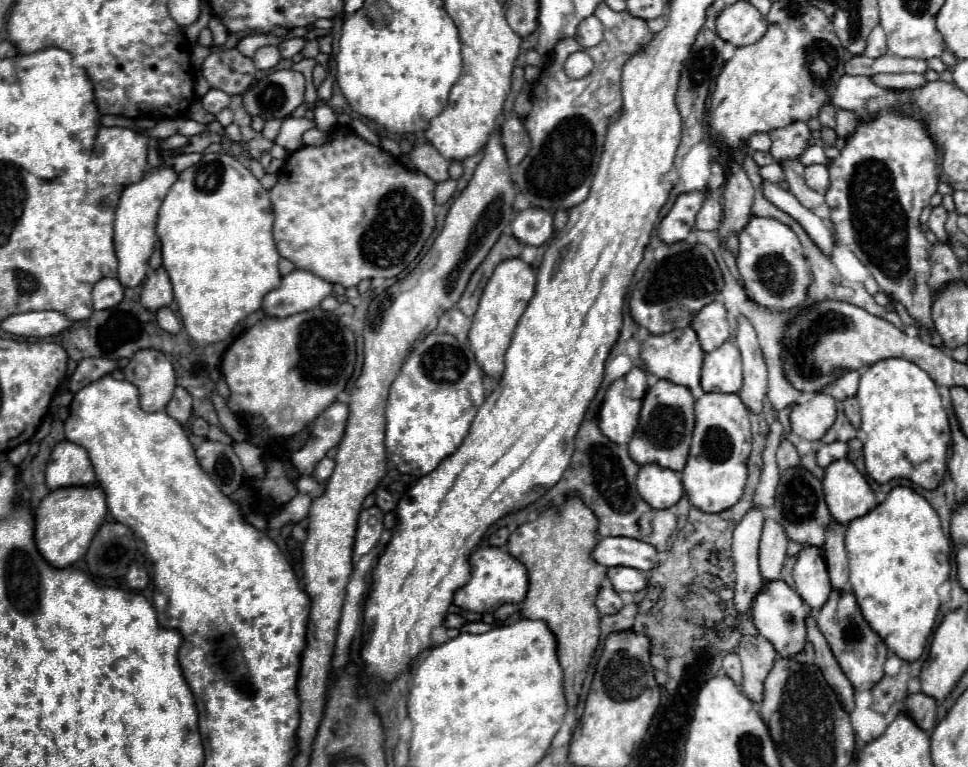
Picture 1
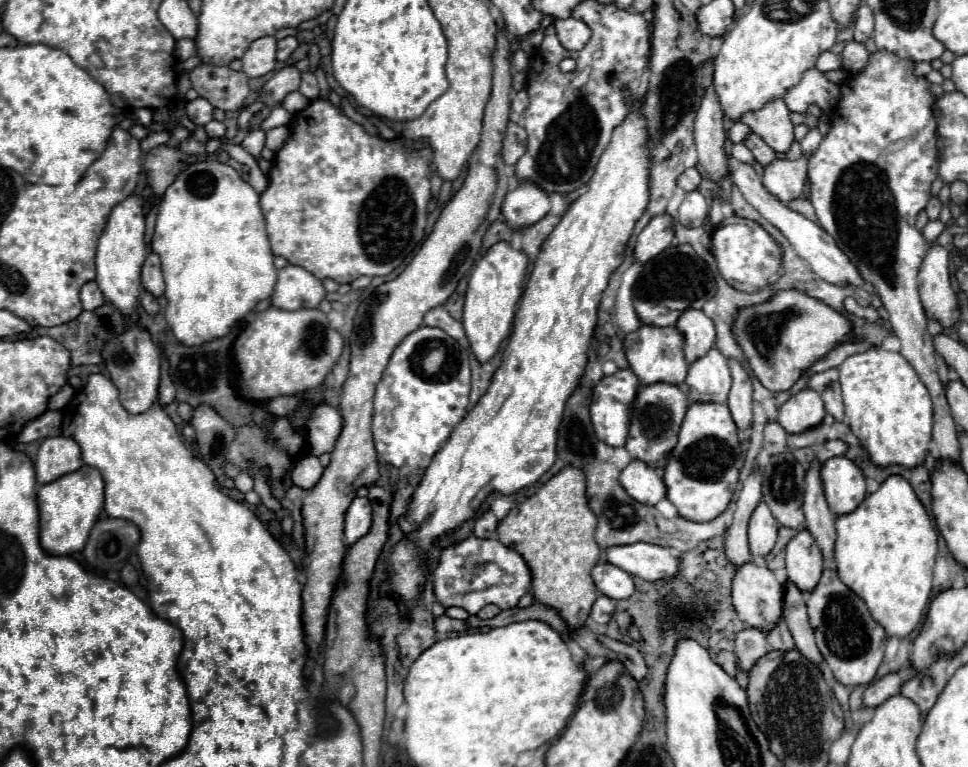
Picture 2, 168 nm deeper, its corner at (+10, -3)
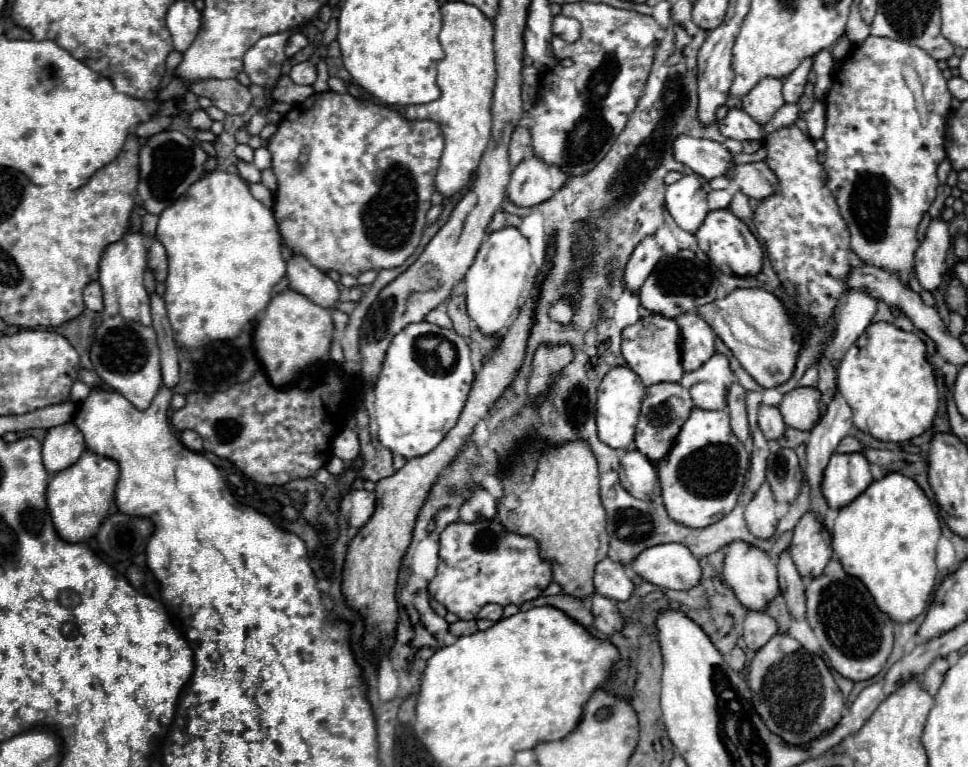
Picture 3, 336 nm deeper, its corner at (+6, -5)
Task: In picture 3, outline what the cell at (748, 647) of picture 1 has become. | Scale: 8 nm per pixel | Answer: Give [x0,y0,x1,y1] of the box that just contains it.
[743,610,779,650]

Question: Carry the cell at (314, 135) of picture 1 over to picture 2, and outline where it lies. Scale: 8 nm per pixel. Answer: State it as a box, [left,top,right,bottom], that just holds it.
[267,126,291,152]

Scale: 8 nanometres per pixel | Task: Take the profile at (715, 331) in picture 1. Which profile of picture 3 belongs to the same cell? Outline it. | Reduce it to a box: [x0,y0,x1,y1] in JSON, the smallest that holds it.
[675,312,715,372]

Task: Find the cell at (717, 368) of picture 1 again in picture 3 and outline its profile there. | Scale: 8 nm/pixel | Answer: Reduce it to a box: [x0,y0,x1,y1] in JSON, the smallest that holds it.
[685,352,733,410]

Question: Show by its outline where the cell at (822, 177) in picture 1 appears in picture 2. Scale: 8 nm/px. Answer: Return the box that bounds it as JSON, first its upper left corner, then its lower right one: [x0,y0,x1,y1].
[763,160,807,202]

